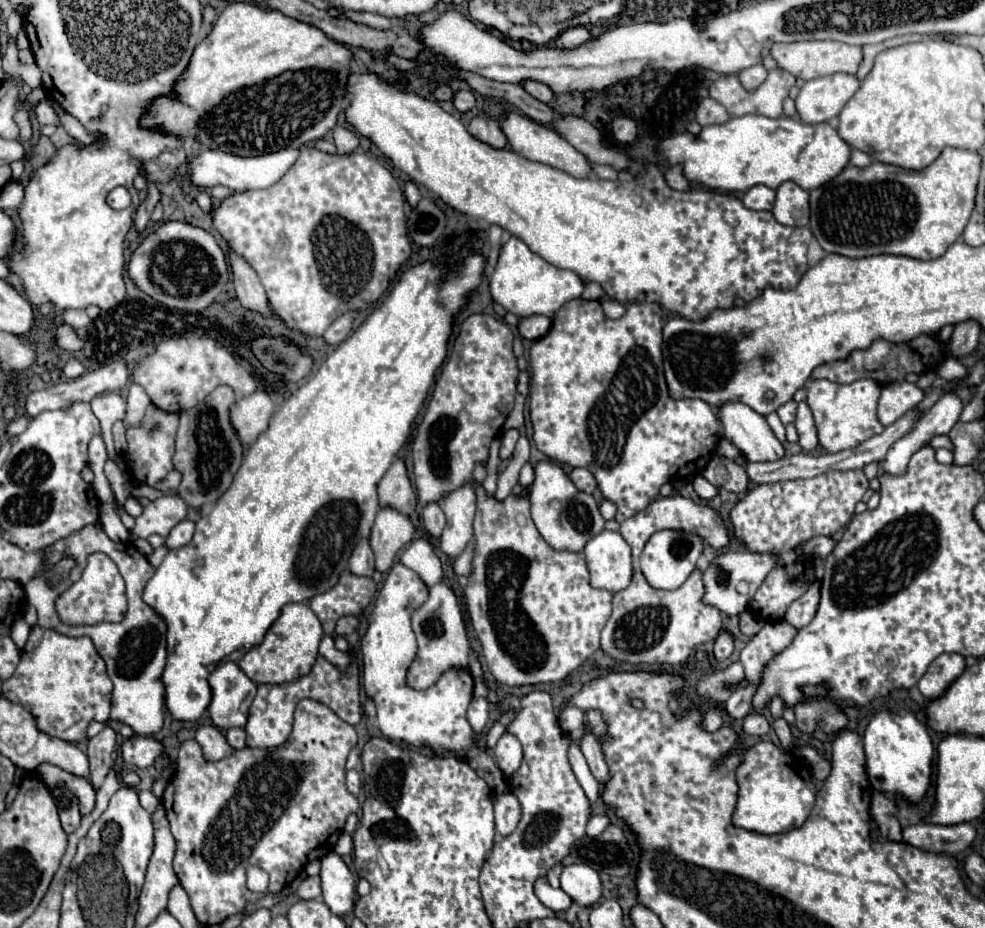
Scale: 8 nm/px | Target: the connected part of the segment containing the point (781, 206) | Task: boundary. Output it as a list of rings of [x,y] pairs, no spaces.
[[[787,181],[777,189],[773,215],[779,223],[803,227],[809,223],[809,193],[799,185]]]

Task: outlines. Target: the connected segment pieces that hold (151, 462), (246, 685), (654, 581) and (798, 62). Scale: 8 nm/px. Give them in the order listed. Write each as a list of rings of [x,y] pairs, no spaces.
[[[149,405],[143,425],[141,427],[131,427],[127,429],[127,465],[137,465],[137,469],[133,471],[133,475],[141,481],[141,483],[149,483],[155,485],[157,481],[161,481],[171,469],[171,457],[175,451],[175,433],[177,433],[177,423],[179,423],[179,415],[177,413],[165,413],[161,409],[157,409],[155,405]]]
[[[227,661],[223,665],[217,665],[215,671],[209,677],[211,687],[211,703],[209,703],[209,717],[215,727],[219,729],[231,729],[231,727],[243,727],[247,723],[247,711],[249,705],[257,693],[257,685],[239,669],[237,663]]]
[[[663,529],[663,531],[653,533],[651,539],[647,541],[639,559],[639,567],[651,587],[677,589],[695,571],[695,563],[703,553],[703,547],[705,547],[703,539],[695,533],[687,533],[681,529]]]
[[[797,41],[797,43],[775,43],[771,47],[771,57],[777,61],[781,69],[809,81],[833,73],[857,73],[863,55],[861,55],[861,47],[847,45],[841,41]]]

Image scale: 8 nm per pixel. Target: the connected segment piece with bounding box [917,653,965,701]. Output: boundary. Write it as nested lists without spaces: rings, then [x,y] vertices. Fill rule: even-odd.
[[[957,653],[939,655],[927,669],[927,673],[919,681],[919,691],[927,699],[939,699],[949,685],[965,671],[965,659]]]

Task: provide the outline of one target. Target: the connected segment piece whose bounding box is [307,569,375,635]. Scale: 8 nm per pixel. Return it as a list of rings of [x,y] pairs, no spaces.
[[[349,569],[339,575],[337,585],[327,593],[319,593],[307,601],[313,613],[319,617],[325,635],[333,635],[335,623],[343,615],[359,615],[371,603],[373,577],[355,577]]]

